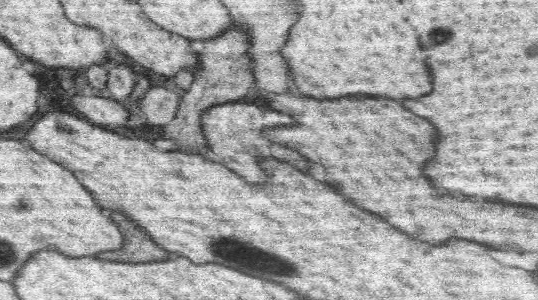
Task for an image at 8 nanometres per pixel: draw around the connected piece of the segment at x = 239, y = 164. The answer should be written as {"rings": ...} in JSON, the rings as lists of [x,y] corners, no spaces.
{"rings":[[[224,103],[217,104],[201,112],[199,118],[200,128],[203,130],[207,142],[207,148],[211,150],[211,156],[216,160],[222,160],[226,168],[232,172],[238,172],[246,182],[264,182],[266,176],[258,170],[259,162],[268,157],[278,159],[306,172],[312,168],[312,162],[306,160],[302,154],[276,144],[262,136],[265,128],[293,125],[295,120],[283,112],[278,112],[267,107],[259,106],[256,103]]]}

